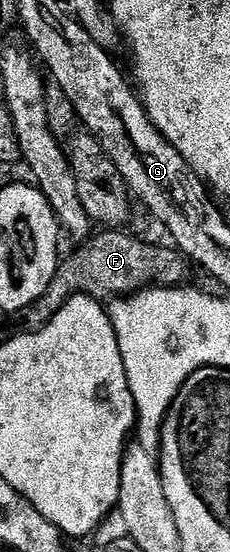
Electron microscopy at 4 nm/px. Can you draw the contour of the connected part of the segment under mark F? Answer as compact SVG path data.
M108 228L100 233L104 234L97 233L85 241L81 250L74 251L69 258L67 255L57 266L54 280L46 292L26 311L29 331L42 329L75 294L89 294L92 298L112 300L117 295L127 296L155 285L179 286L189 281L190 263L171 245L155 246L132 234L124 234L128 232L120 228Z

